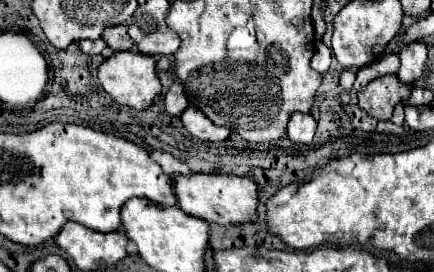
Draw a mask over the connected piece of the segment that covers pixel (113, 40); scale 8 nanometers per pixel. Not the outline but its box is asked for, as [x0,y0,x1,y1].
[103,25,133,51]

